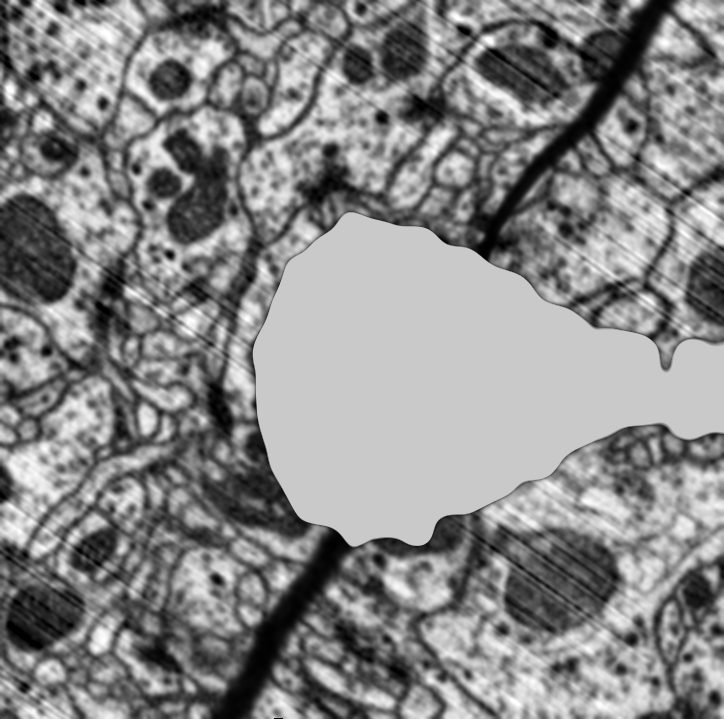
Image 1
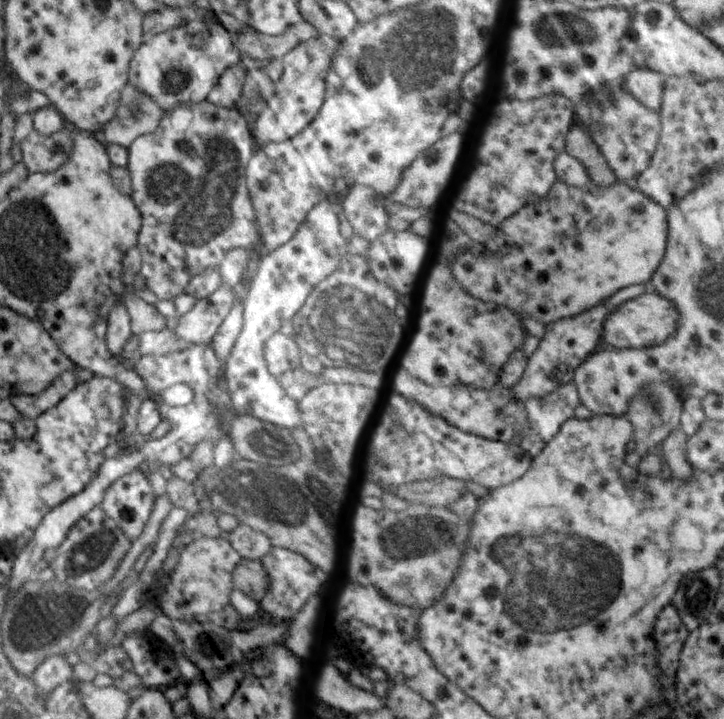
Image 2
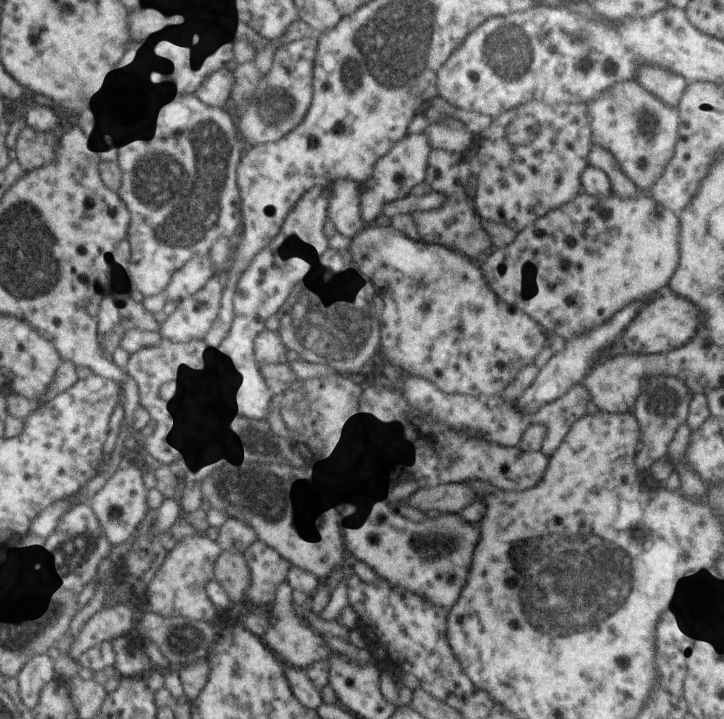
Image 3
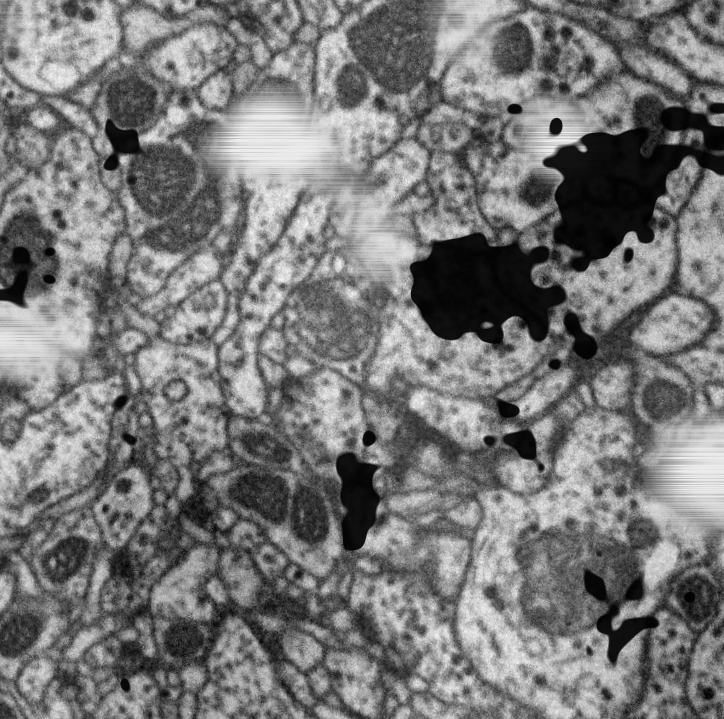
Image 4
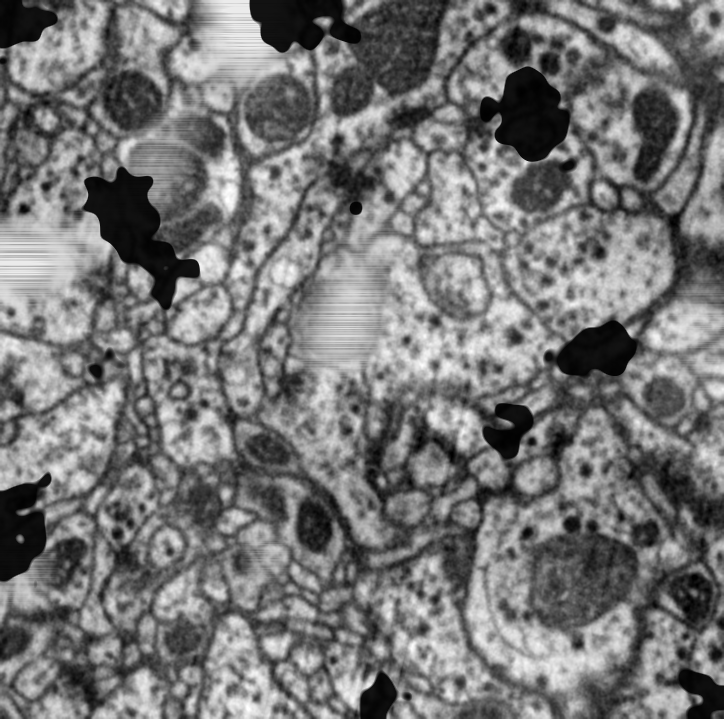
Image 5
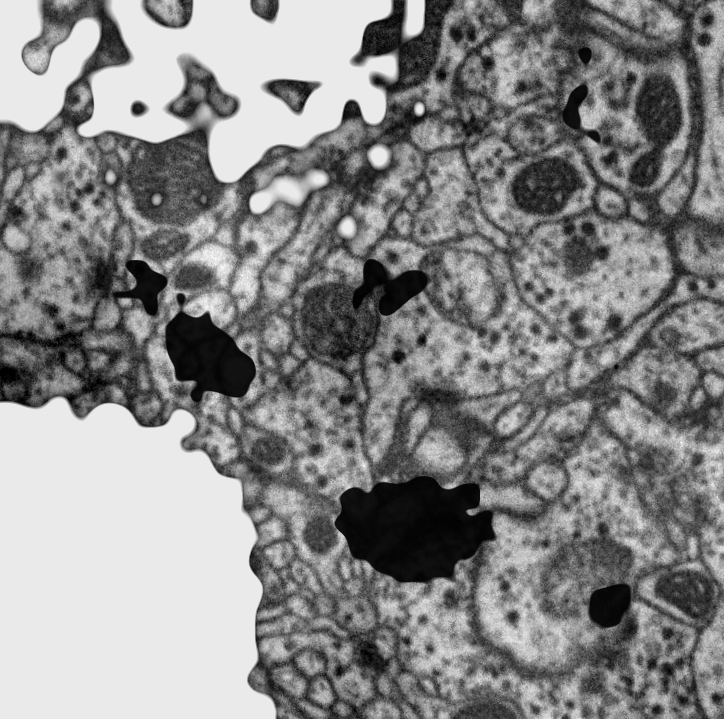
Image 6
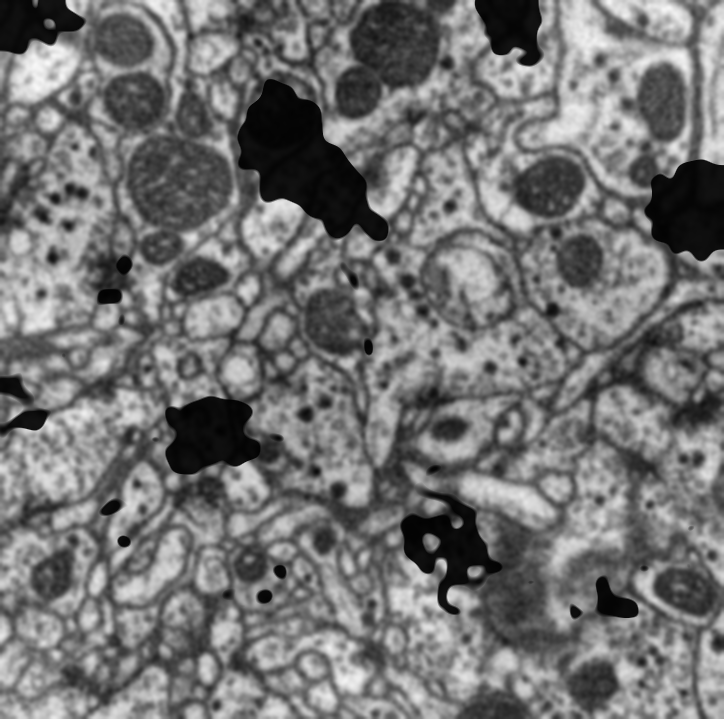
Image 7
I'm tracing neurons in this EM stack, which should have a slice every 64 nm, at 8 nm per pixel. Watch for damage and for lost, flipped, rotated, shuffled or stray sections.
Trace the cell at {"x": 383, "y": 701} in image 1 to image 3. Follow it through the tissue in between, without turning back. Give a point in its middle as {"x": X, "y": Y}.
{"x": 357, "y": 686}

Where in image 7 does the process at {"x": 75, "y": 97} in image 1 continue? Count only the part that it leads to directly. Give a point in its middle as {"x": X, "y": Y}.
{"x": 43, "y": 63}

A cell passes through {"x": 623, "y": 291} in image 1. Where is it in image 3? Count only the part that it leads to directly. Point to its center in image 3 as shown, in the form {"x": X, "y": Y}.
{"x": 563, "y": 372}

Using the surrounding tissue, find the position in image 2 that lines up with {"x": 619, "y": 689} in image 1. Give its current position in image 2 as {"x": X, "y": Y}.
{"x": 618, "y": 691}

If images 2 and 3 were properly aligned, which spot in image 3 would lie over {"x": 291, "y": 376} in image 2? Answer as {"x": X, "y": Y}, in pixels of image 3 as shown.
{"x": 273, "y": 371}

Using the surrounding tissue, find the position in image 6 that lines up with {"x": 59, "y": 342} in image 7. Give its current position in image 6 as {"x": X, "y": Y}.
{"x": 59, "y": 342}

